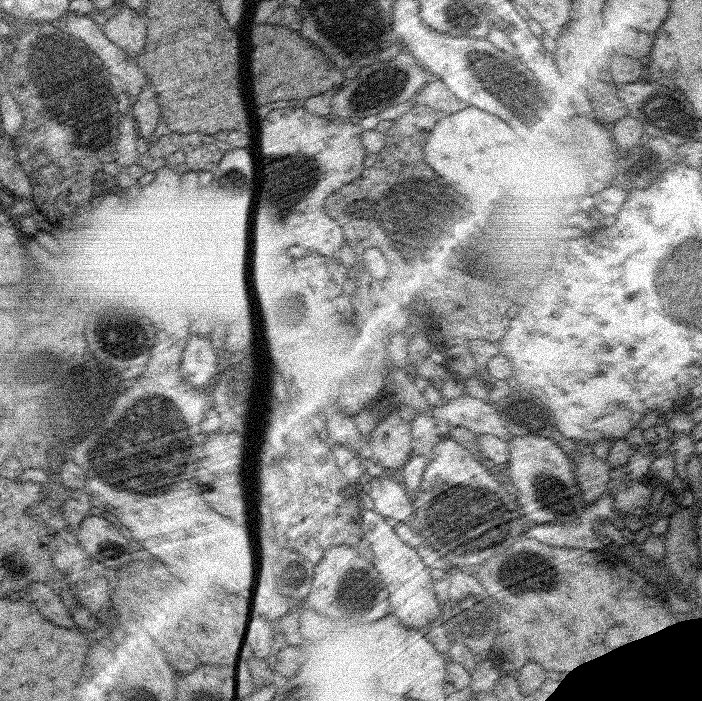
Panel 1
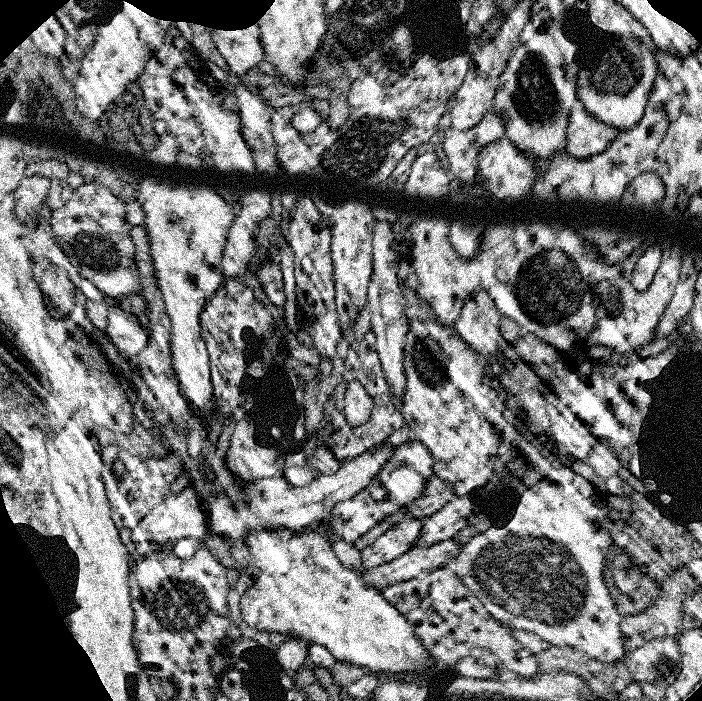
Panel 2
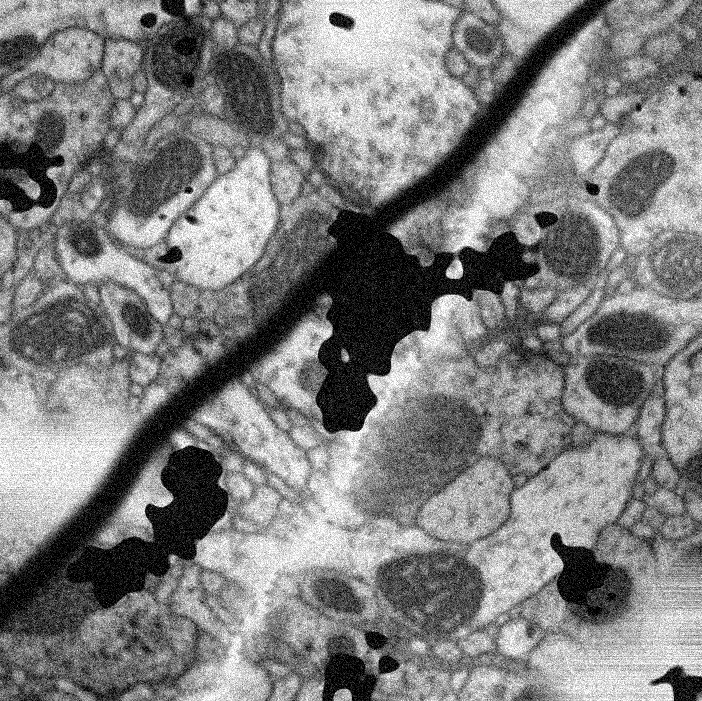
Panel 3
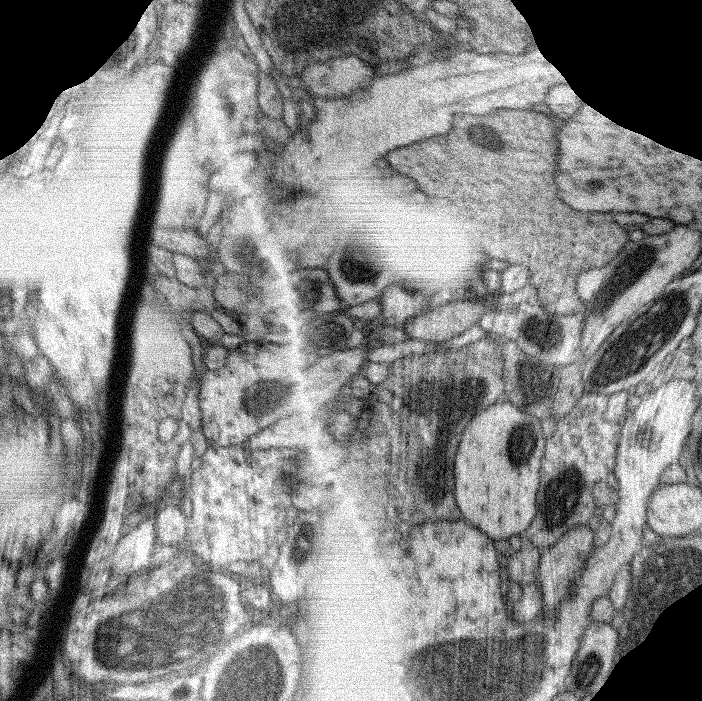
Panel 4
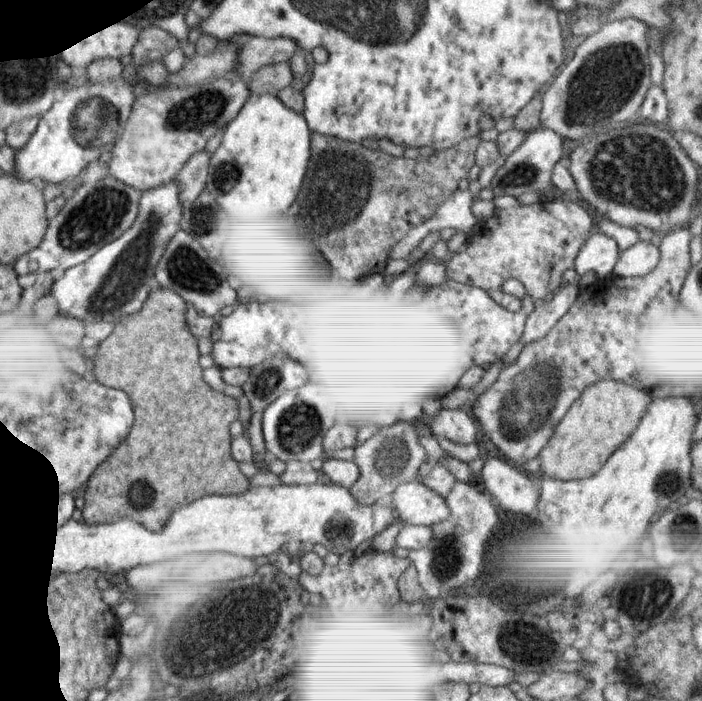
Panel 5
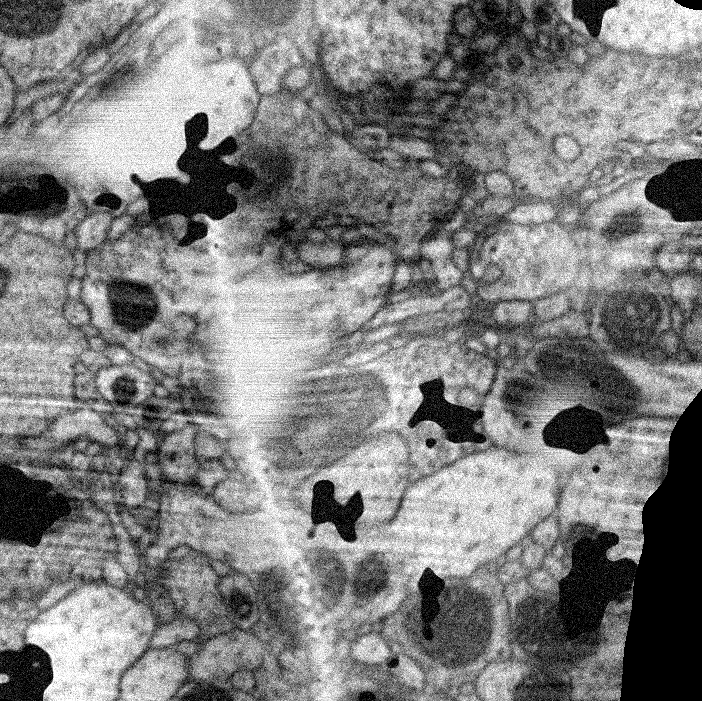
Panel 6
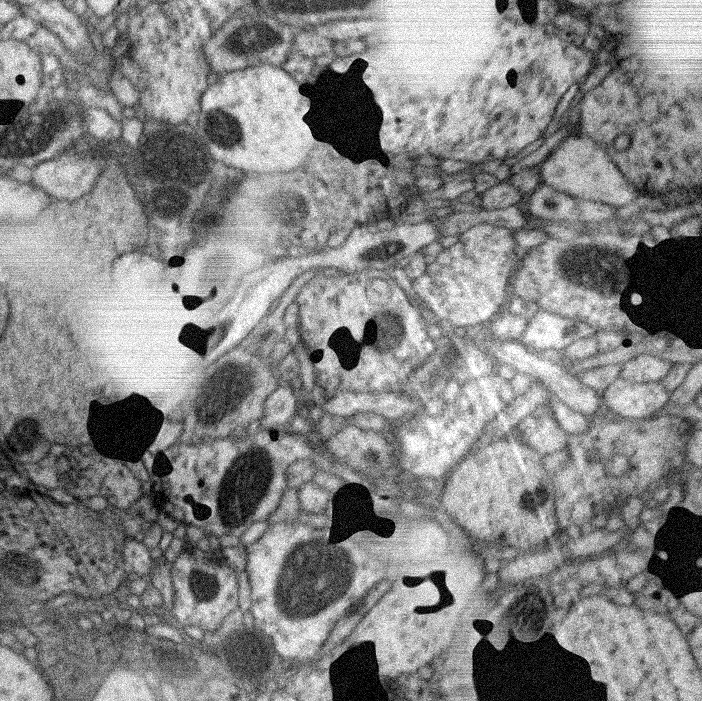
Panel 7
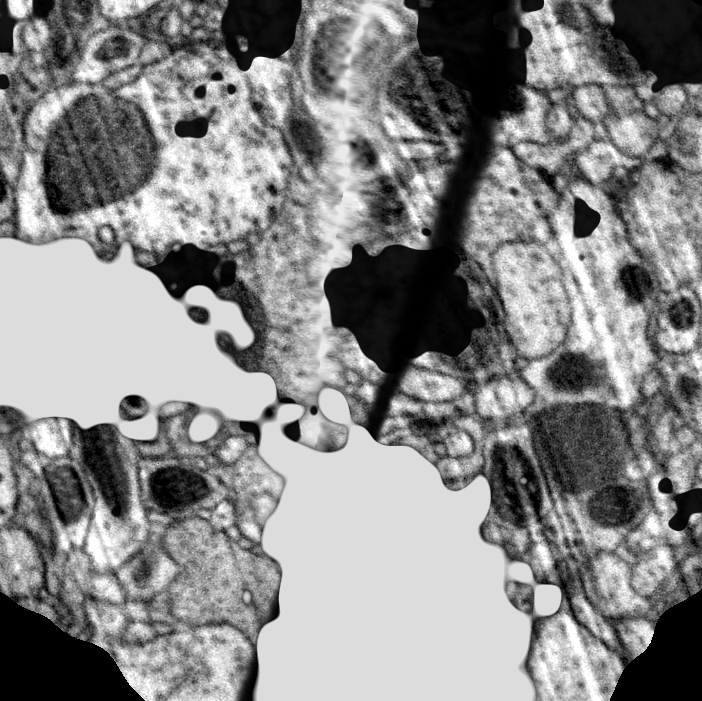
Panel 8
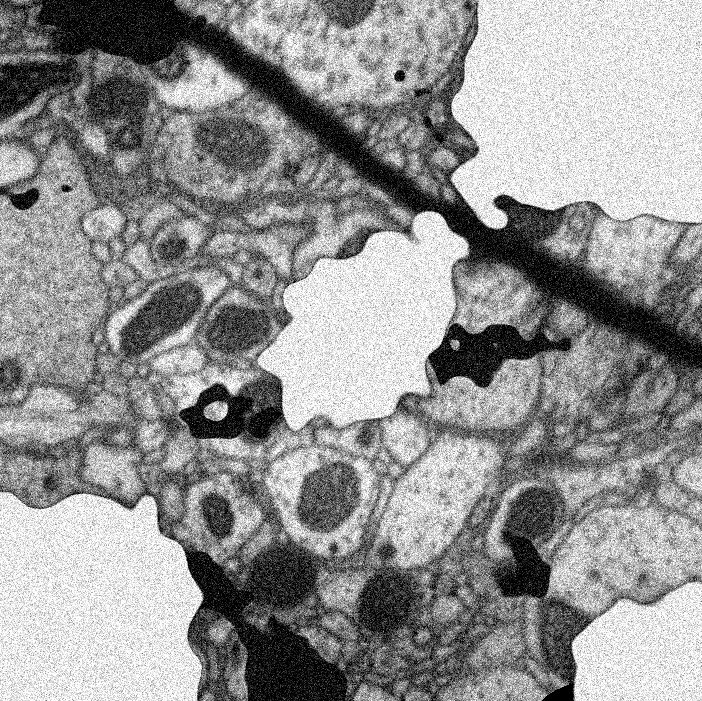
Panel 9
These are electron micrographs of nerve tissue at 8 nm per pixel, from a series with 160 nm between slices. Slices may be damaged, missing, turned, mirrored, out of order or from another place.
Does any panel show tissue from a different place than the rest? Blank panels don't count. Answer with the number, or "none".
2

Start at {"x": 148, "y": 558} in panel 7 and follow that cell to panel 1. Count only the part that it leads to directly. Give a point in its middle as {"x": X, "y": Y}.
{"x": 127, "y": 30}

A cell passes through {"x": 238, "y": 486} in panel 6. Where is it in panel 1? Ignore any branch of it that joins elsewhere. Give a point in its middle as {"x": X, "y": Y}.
{"x": 199, "y": 358}

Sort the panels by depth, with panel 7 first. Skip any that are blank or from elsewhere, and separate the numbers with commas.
7, 9, 4, 5, 8, 1, 3, 6

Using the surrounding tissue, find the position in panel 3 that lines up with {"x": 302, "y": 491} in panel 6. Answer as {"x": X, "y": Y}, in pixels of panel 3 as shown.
{"x": 414, "y": 517}

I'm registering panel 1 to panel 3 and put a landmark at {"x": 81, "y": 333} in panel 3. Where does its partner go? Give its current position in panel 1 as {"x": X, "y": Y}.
{"x": 349, "y": 41}

